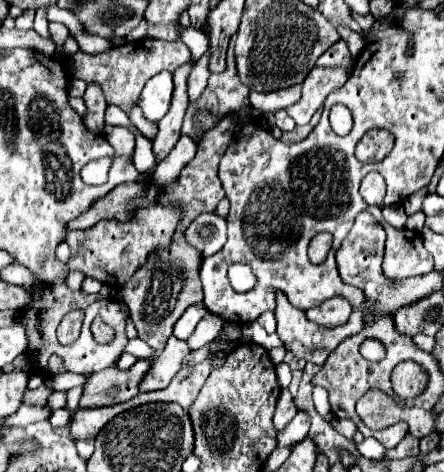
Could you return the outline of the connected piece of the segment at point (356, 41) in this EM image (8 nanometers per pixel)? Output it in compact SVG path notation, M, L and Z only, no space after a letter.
M345 26L337 28L337 32L339 32L339 36L347 42L347 46L349 46L349 50L351 50L353 58L357 58L357 56L361 54L361 50L365 48L365 40L363 40L361 32L353 32L351 28L345 28Z

